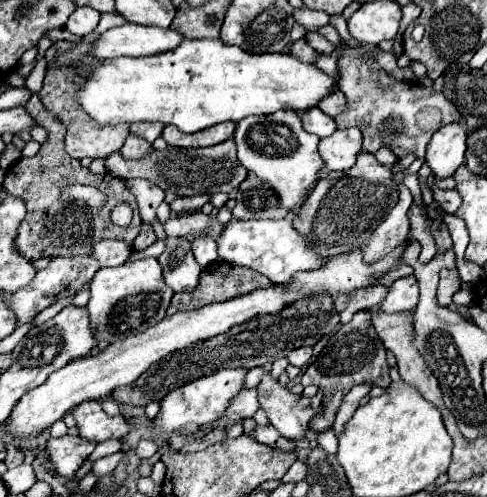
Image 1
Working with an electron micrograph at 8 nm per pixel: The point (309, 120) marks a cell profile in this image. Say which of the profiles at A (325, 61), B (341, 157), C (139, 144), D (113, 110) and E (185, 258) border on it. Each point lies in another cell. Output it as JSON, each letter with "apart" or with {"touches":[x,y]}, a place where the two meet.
{"A":"apart","B":{"touches":[329,135]},"C":"apart","D":{"touches":[310,109]},"E":"apart"}

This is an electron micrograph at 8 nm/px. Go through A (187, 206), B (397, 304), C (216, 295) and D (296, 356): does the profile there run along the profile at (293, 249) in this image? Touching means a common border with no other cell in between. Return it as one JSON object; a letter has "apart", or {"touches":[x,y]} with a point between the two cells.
{"A":"apart","B":"apart","C":{"touches":[248,267]},"D":"apart"}

